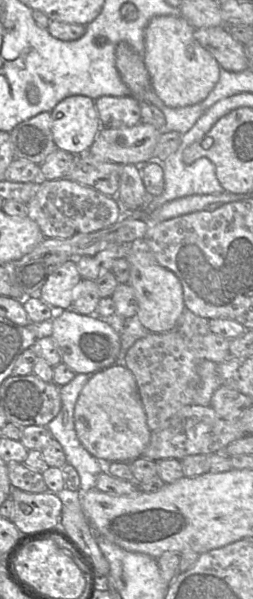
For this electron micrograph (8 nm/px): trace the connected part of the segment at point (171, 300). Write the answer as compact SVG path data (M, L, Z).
M136 251L125 256L130 266L128 284L132 286L138 302L136 320L149 332L168 332L175 328L185 309L183 289L177 276L161 266L149 251Z

